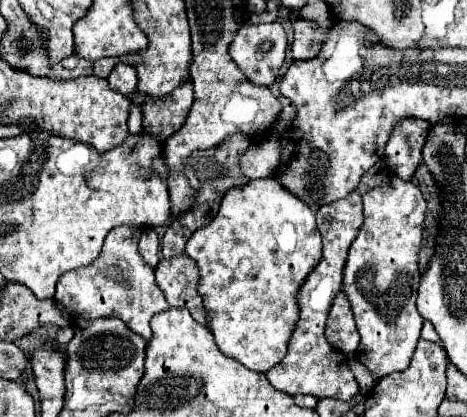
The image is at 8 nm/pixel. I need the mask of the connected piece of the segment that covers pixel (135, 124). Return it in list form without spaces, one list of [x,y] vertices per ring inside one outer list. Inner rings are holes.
[[[131,100],[131,108],[129,108],[129,120],[127,120],[127,124],[129,124],[129,130],[131,132],[137,132],[137,134],[141,134],[143,132],[143,128],[141,128],[141,108],[139,108],[139,104],[135,104],[133,100]]]

